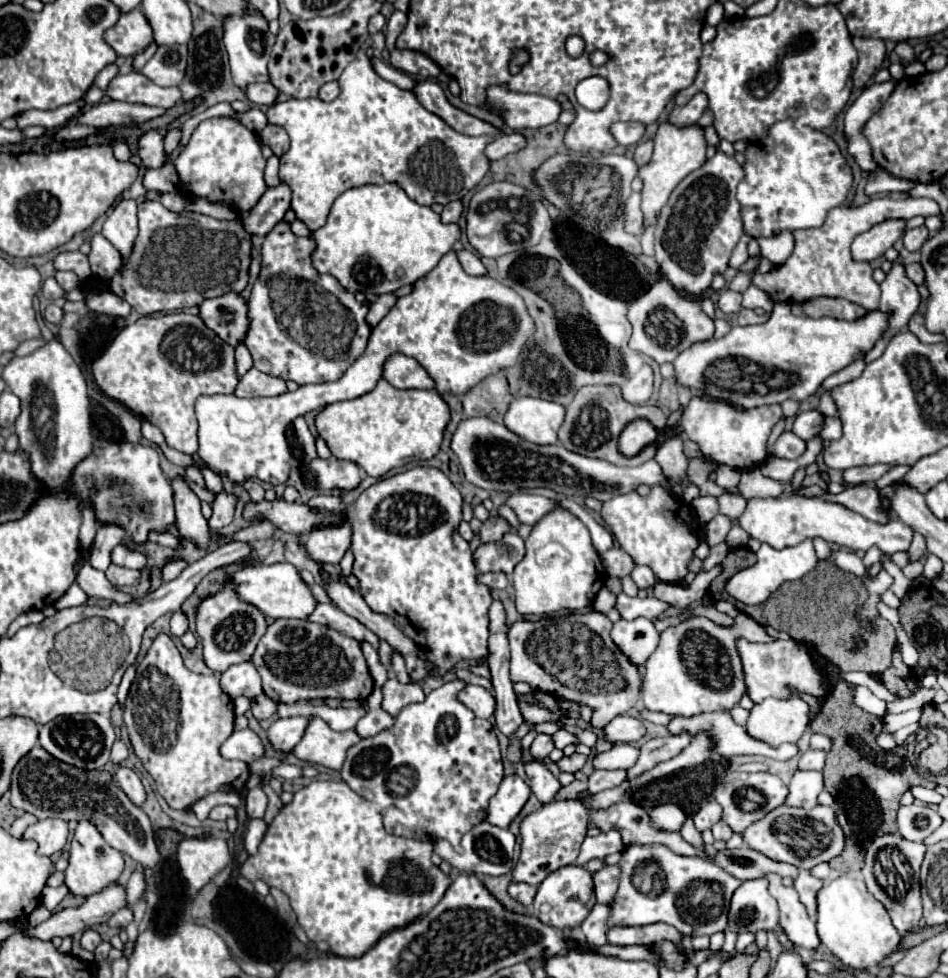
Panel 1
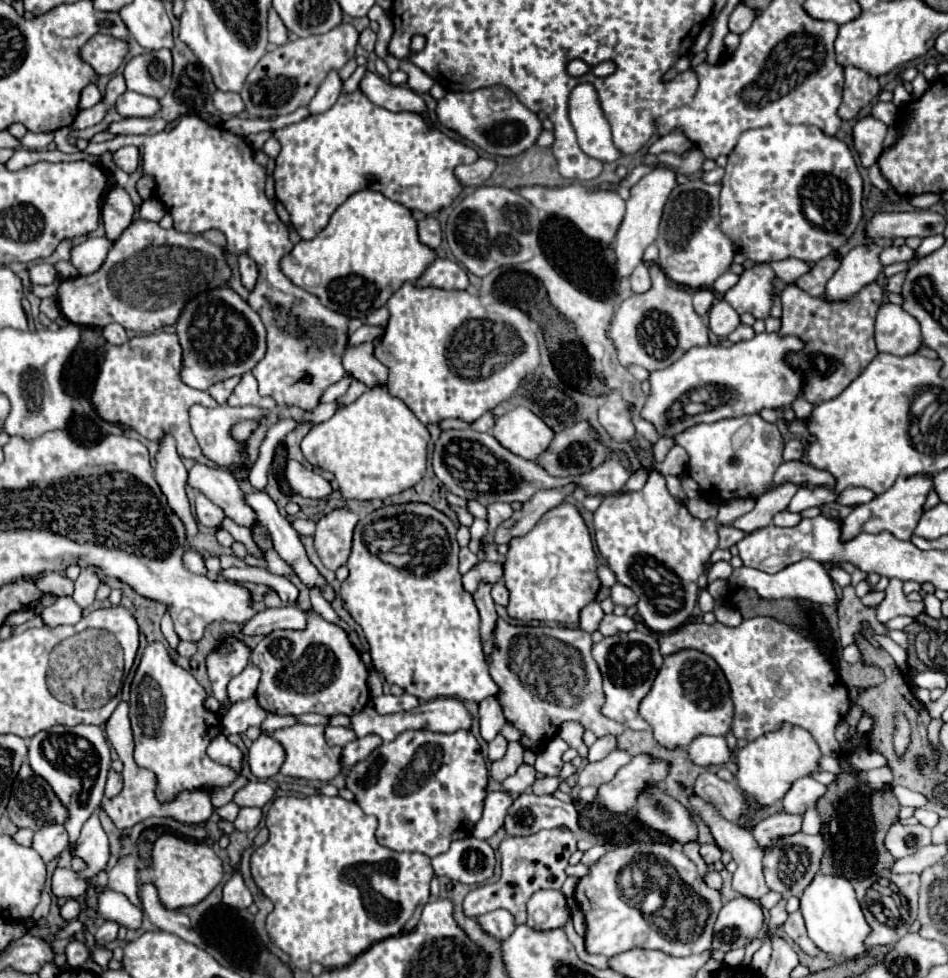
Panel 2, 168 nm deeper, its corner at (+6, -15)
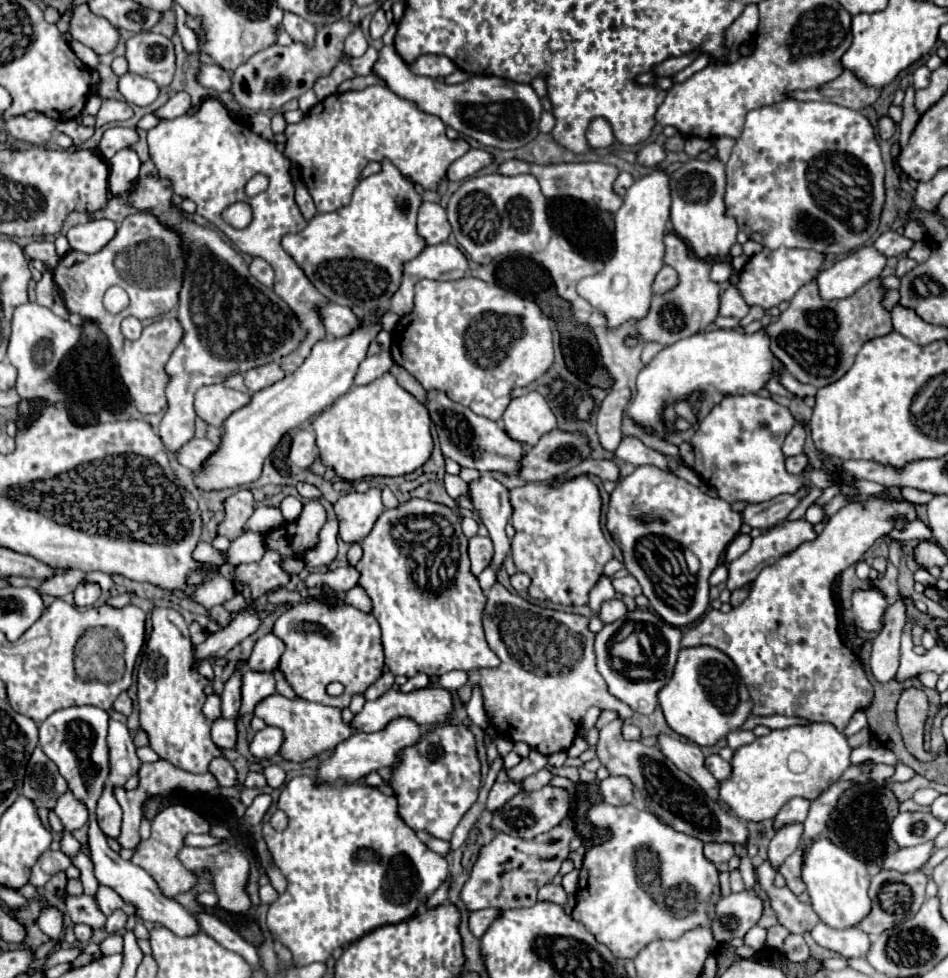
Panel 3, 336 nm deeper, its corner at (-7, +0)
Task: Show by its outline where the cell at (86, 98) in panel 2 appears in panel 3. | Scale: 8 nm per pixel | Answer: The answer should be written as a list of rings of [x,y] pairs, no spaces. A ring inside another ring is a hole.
[[[72,41],[70,47],[72,47],[72,51],[78,55],[78,59],[80,59],[84,65],[88,65],[90,69],[98,67],[98,55],[96,55],[92,49],[88,49],[86,45],[80,45],[78,41]]]

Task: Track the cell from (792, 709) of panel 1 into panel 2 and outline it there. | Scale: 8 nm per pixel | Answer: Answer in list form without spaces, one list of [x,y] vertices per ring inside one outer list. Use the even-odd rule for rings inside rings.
[[[785,722],[777,730],[751,740],[737,752],[739,772],[735,774],[735,782],[751,800],[759,802],[759,806],[771,806],[785,796],[785,792],[797,778],[809,776],[811,772],[819,770],[819,756],[821,750],[815,744],[813,736],[807,730],[795,728],[793,724]]]

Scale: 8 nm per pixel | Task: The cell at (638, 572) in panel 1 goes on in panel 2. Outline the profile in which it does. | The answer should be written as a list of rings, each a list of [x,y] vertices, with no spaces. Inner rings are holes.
[[[615,584],[611,588],[611,598],[613,598],[615,604],[623,604],[623,606],[635,606],[639,602],[637,594],[631,588],[623,586],[623,584]]]

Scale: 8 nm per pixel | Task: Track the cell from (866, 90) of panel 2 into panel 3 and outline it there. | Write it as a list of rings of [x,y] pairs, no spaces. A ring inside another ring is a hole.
[[[844,71],[840,77],[836,77],[834,81],[826,83],[818,89],[792,91],[792,93],[788,93],[788,97],[794,97],[798,101],[832,101],[836,105],[844,105],[844,107],[860,111],[860,109],[872,105],[880,97],[880,91],[864,89],[864,85],[860,85],[860,81],[856,81],[856,77],[852,77],[852,73]]]

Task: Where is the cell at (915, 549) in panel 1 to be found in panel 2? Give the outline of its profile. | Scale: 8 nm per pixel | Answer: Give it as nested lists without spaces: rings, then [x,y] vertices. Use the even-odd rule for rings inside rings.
[[[891,578],[889,580],[889,586],[885,590],[885,600],[879,604],[877,608],[877,620],[881,624],[889,622],[891,618],[895,616],[911,616],[911,618],[917,618],[919,614],[925,612],[925,604],[923,600],[919,602],[909,602],[903,594],[903,582],[899,578]]]

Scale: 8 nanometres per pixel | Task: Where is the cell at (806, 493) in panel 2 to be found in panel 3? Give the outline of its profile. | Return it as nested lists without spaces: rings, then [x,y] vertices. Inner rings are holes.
[[[752,393],[728,395],[708,413],[690,439],[696,457],[694,467],[716,489],[718,497],[728,503],[762,503],[780,493],[796,493],[804,479],[784,469],[784,455],[780,453],[780,445],[792,427],[792,413],[776,401]]]

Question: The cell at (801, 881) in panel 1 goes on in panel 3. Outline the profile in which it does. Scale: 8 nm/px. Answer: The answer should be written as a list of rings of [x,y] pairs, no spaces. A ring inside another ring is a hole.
[[[818,923],[810,931],[810,935],[818,945],[830,951],[836,951],[842,957],[866,957],[866,953],[870,951],[870,939],[858,927],[840,931],[840,929],[828,927],[826,923]]]

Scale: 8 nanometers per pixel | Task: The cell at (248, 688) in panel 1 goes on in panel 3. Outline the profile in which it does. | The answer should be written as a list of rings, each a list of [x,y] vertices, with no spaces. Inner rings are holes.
[[[268,633],[256,641],[252,655],[248,659],[248,667],[274,671],[280,663],[282,653],[284,653],[284,641],[278,639],[274,633]]]

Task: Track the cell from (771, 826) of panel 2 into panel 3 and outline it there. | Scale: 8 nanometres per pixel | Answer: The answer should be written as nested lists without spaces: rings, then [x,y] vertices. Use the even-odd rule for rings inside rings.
[[[786,825],[784,829],[778,829],[778,833],[768,845],[768,861],[774,871],[778,871],[784,859],[796,851],[796,847],[800,845],[800,837],[802,837],[802,825]]]

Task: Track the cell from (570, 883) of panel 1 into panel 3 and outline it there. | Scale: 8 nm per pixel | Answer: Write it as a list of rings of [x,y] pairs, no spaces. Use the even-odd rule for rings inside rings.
[[[544,885],[540,891],[538,891],[538,901],[548,901],[548,903],[556,903],[556,905],[566,905],[566,899],[568,895],[564,893],[562,885]]]

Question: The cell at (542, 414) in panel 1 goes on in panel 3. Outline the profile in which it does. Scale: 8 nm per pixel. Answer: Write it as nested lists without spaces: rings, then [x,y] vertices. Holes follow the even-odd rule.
[[[528,393],[510,401],[502,415],[506,433],[524,445],[536,445],[536,441],[556,427],[554,413],[540,393]]]

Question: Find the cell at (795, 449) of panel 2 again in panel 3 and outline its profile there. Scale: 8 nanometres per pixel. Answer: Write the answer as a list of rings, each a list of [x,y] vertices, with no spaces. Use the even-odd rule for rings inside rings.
[[[794,425],[792,431],[786,435],[784,445],[782,445],[782,453],[784,457],[792,457],[792,455],[800,455],[802,447],[804,447],[804,439],[806,439],[806,431],[802,425]]]

